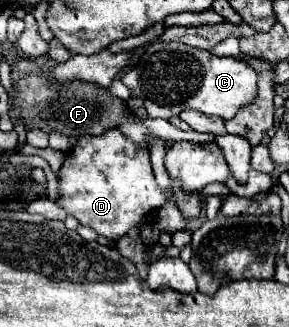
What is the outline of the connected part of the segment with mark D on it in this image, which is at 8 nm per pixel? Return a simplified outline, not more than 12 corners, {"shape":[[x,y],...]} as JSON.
{"shape":[[118,129],[82,135],[60,169],[68,215],[120,239],[176,201],[200,195],[164,193],[150,153]]}

